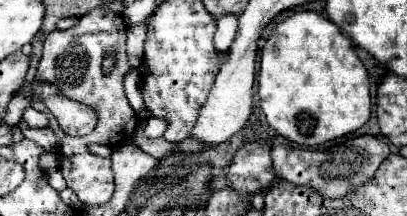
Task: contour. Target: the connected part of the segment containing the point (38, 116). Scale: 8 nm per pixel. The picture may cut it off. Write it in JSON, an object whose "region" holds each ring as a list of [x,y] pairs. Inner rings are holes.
{"region":[[[26,108],[24,110],[24,122],[28,124],[28,128],[46,128],[48,120],[42,112],[36,112],[34,108]]]}

